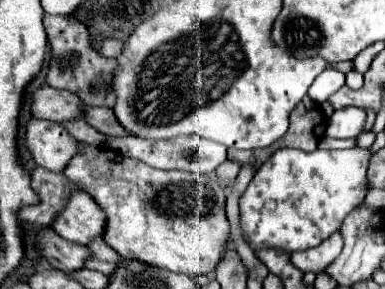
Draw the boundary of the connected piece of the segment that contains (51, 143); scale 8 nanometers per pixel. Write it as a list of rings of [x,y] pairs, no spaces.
[[[33,117],[25,127],[25,147],[39,167],[61,173],[77,151],[77,139],[63,125]]]

